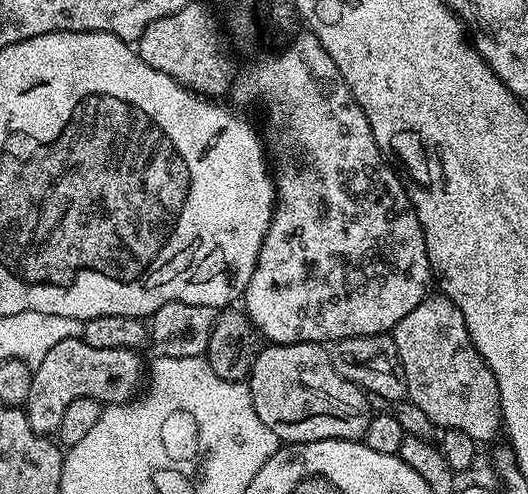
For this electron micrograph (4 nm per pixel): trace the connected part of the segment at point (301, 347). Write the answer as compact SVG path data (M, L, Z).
M296 342L279 346L269 344L257 350L257 358L247 379L251 392L251 404L255 412L259 412L259 420L271 428L274 439L285 444L295 442L314 442L315 440L361 440L367 432L367 424L371 417L369 399L351 380L343 380L339 372L335 372L333 359L323 351L319 342Z

